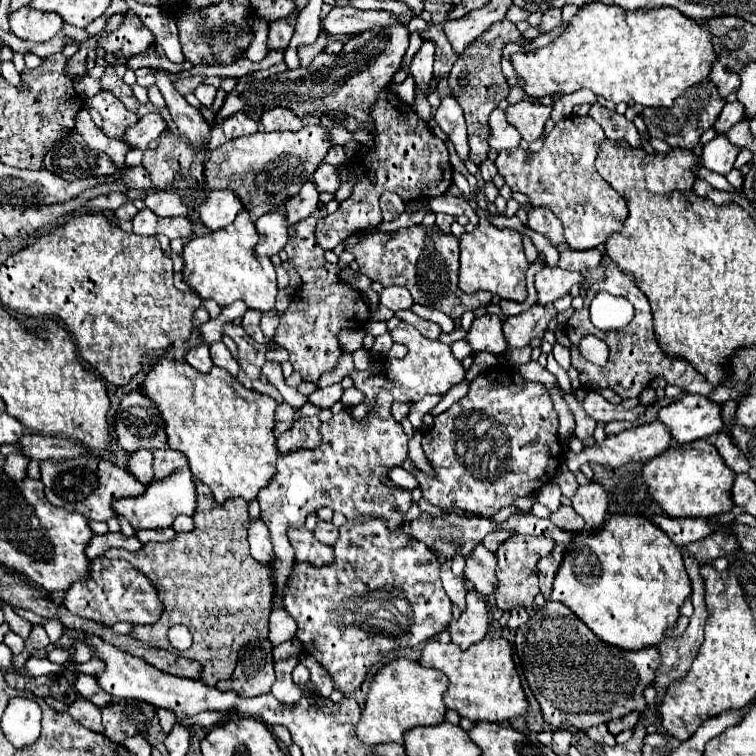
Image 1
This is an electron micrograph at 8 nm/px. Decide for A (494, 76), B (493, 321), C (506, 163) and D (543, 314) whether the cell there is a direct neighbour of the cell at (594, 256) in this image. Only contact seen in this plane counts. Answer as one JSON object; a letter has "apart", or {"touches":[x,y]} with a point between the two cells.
{"A":"apart","B":"apart","C":{"touches":[581,250]},"D":"apart"}

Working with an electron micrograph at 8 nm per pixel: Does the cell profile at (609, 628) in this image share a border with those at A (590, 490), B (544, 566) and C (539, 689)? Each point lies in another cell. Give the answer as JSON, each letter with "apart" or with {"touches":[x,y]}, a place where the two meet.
{"A":{"touches":[599,527]},"B":{"touches":[557,572]},"C":{"touches":[595,634]}}

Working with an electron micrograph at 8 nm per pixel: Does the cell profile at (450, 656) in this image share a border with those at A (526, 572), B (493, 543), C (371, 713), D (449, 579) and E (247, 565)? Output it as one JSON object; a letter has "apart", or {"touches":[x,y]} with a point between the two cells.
{"A":"apart","B":"apart","C":{"touches":[444,674]},"D":"apart","E":"apart"}

